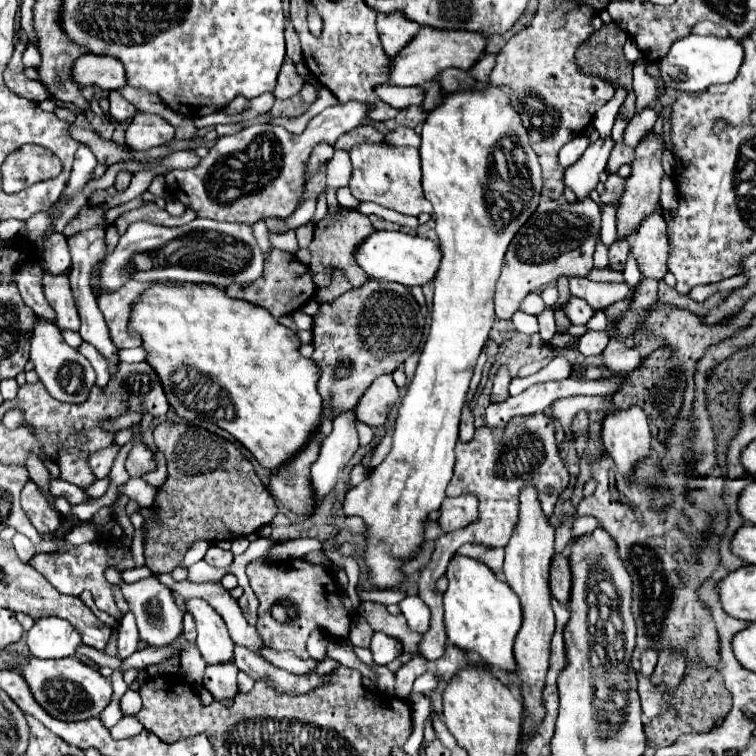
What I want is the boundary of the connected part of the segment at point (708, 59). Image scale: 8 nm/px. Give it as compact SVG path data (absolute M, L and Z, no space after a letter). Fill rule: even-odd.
M686 35L672 43L668 55L658 61L658 71L666 87L686 93L698 93L708 89L712 83L730 83L740 69L742 63L742 47L732 39L720 37L700 37L700 35Z

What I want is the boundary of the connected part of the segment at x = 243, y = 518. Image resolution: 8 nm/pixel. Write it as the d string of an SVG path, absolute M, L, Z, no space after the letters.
M186 421L158 423L152 439L168 465L168 477L154 497L154 519L146 519L142 527L146 567L152 573L170 573L184 561L188 547L200 539L216 543L246 537L276 515L278 507L272 495L232 441Z

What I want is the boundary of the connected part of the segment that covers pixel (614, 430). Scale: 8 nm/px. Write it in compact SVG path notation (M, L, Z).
M632 405L628 409L616 409L606 415L602 421L602 441L620 473L632 473L634 463L646 457L652 447L644 409Z

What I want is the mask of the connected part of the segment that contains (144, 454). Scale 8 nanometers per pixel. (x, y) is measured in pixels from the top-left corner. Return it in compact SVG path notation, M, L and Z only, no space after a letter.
M142 437L138 439L138 443L132 447L132 451L128 453L126 459L126 471L130 477L140 477L148 471L152 471L156 465L152 461L152 451L148 449L148 445L142 441Z

